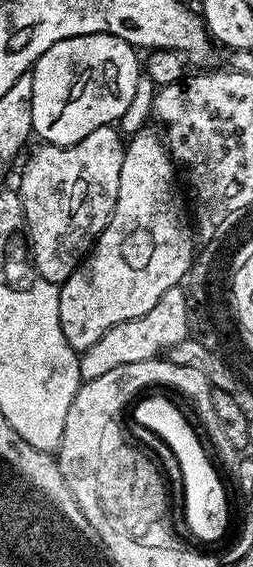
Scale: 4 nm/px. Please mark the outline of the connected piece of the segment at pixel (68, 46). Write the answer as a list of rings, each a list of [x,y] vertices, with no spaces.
[[[78,35],[65,41],[57,41],[35,62],[30,70],[33,77],[33,125],[32,132],[40,135],[44,144],[68,147],[81,137],[89,137],[93,129],[101,129],[118,124],[119,118],[131,107],[135,94],[139,91],[141,79],[141,59],[136,48],[112,35]]]

